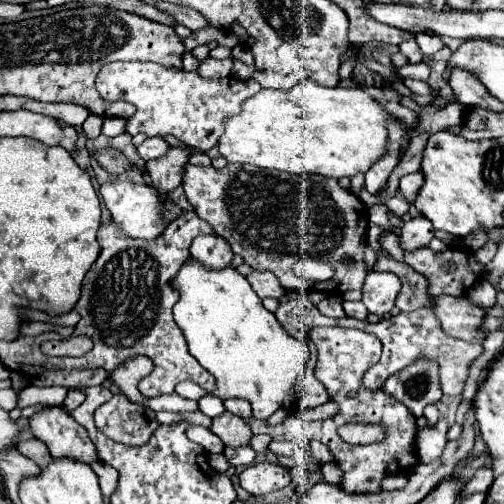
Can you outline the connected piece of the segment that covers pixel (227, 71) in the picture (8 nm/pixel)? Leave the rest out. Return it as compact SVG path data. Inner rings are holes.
M209 57L207 61L203 61L197 69L197 75L203 79L219 79L219 77L229 77L231 75L231 67L233 67L233 59L227 57L223 61Z

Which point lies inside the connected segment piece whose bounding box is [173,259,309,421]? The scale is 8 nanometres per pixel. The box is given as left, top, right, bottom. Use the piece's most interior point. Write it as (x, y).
(229, 332)

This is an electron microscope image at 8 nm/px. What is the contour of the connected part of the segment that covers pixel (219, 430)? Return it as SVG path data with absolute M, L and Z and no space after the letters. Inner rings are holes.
M223 413L219 417L213 419L211 431L223 439L225 447L241 447L241 445L249 445L251 433L249 433L249 425L245 421L241 421L237 415L231 413Z

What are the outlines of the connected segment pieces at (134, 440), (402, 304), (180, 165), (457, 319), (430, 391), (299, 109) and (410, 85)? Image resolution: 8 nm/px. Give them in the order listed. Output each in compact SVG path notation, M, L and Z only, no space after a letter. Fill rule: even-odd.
M113 395L95 411L97 429L123 445L145 445L157 429L155 413L133 405L125 395Z
M383 253L379 255L379 261L375 263L377 271L389 271L395 273L401 281L401 293L397 295L395 305L403 311L413 311L417 307L429 307L433 305L433 297L429 295L427 287L429 281L425 281L425 277L421 277L421 273L417 273L415 269L411 269L405 263L397 263L391 257L385 257Z
M173 147L165 157L145 163L149 177L153 179L153 187L161 195L169 195L175 187L181 185L183 181L181 177L185 173L185 165L189 163L189 157L191 151L187 147Z
M435 297L435 305L431 309L433 313L437 313L447 335L471 343L485 341L485 311L473 305L467 297Z
M419 357L415 363L389 377L383 391L401 401L415 417L421 417L423 409L429 403L437 403L443 395L437 361Z
M301 81L287 91L261 89L245 101L241 113L225 123L225 133L217 143L219 153L229 163L251 163L263 169L277 169L295 175L323 175L323 177L353 177L367 173L387 153L389 133L387 121L393 119L371 95L359 87L319 87L315 81Z
M405 77L403 83L407 85L407 89L413 95L431 95L431 87L425 81L419 81L419 79L413 79L413 77Z

